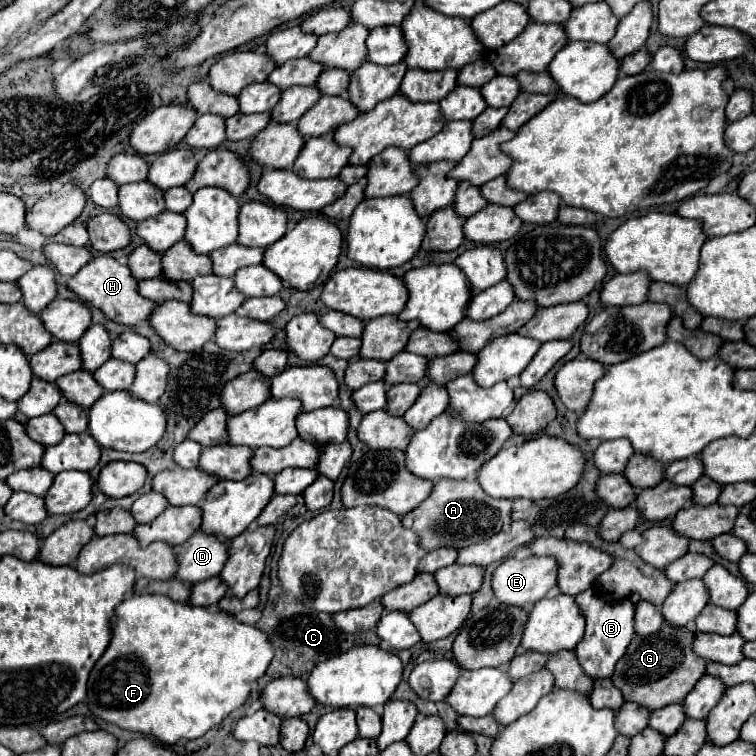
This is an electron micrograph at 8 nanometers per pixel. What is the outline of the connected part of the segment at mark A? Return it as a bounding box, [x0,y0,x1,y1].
[404,479,512,551]

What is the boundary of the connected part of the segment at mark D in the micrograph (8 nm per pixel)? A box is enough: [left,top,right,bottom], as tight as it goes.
[176,531,228,585]

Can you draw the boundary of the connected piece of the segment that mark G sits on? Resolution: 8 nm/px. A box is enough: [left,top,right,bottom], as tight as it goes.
[612,623,708,711]

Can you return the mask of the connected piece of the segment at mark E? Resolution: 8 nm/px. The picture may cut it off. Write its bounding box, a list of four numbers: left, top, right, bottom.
[492,555,556,609]

